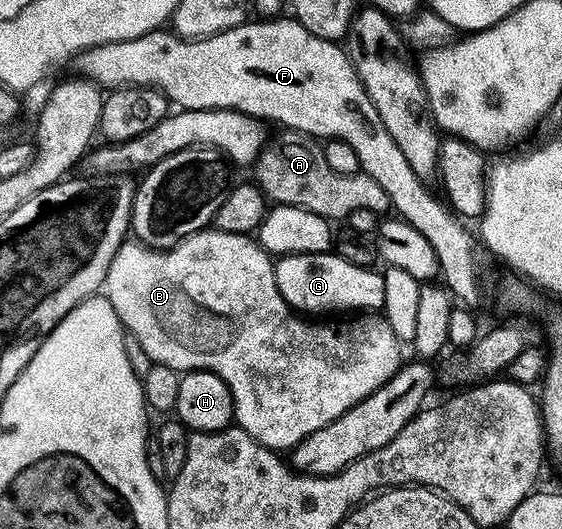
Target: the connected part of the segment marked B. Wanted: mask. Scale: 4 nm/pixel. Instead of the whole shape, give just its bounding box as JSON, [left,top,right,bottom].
[104,227,403,451]

